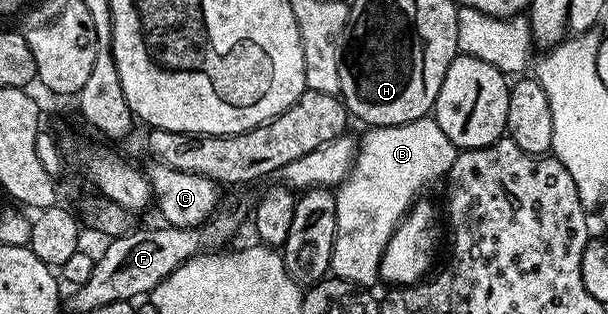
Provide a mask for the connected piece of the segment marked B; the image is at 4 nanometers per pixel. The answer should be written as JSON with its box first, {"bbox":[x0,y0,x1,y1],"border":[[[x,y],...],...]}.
{"bbox":[329,116,459,287],"border":[[[432,116],[420,117],[402,125],[378,125],[364,131],[366,133],[359,137],[357,157],[353,160],[351,171],[335,189],[335,247],[331,251],[329,268],[332,276],[353,285],[373,287],[373,284],[378,284],[381,276],[383,251],[391,235],[397,230],[405,214],[424,194],[421,192],[425,185],[439,180],[440,177],[442,180],[448,175],[459,150],[451,143],[451,139],[447,139],[447,135],[443,135],[443,127],[439,127],[439,123]]]}

